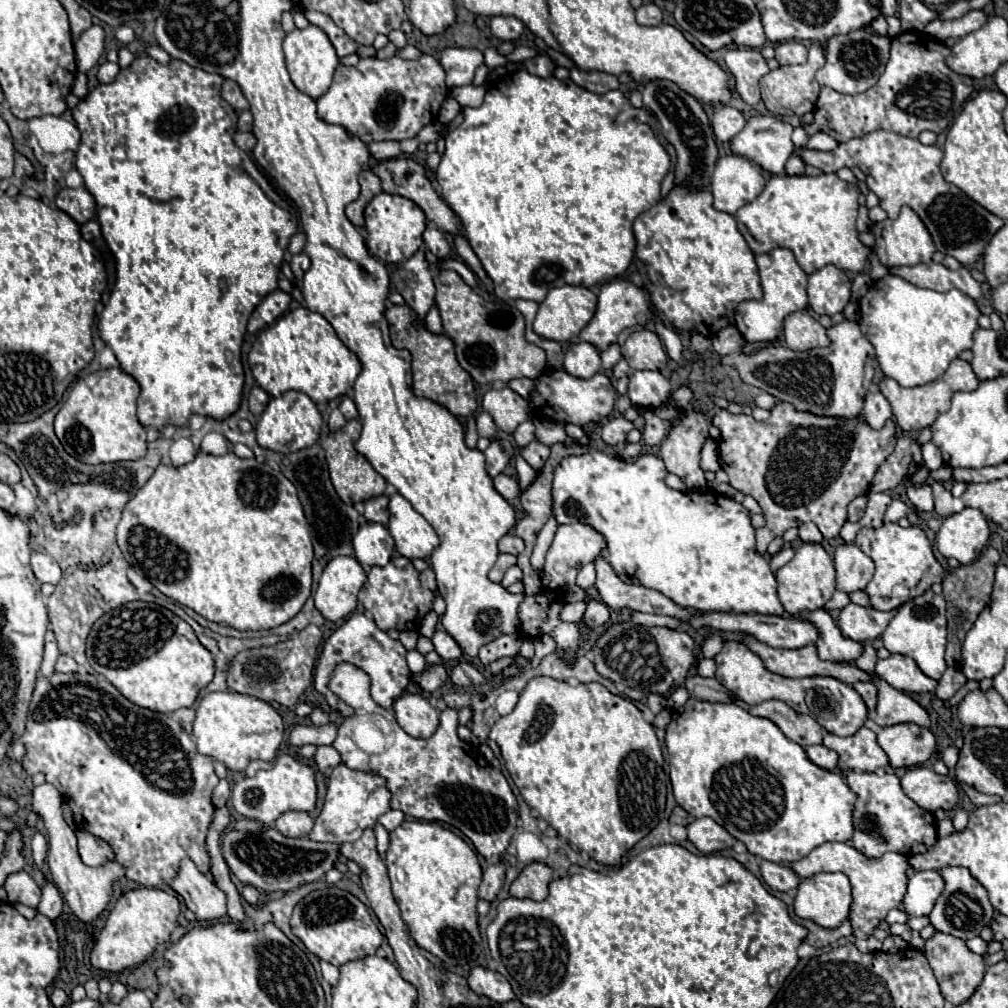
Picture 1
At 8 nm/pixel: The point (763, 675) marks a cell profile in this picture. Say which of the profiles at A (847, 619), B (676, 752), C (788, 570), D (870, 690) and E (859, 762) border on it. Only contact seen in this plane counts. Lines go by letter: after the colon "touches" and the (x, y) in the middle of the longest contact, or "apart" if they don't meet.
A: apart
B: touches (740, 703)
C: apart
D: touches (860, 696)
E: touches (841, 735)

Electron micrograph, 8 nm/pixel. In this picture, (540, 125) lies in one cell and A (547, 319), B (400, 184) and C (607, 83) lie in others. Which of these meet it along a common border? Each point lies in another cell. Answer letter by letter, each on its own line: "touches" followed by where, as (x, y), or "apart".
A: touches (565, 284)
B: touches (452, 210)
C: touches (592, 90)

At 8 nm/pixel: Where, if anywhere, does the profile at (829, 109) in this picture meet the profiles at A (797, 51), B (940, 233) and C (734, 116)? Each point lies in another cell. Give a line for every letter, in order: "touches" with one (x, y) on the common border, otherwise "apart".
A: apart
B: touches (879, 129)
C: apart

